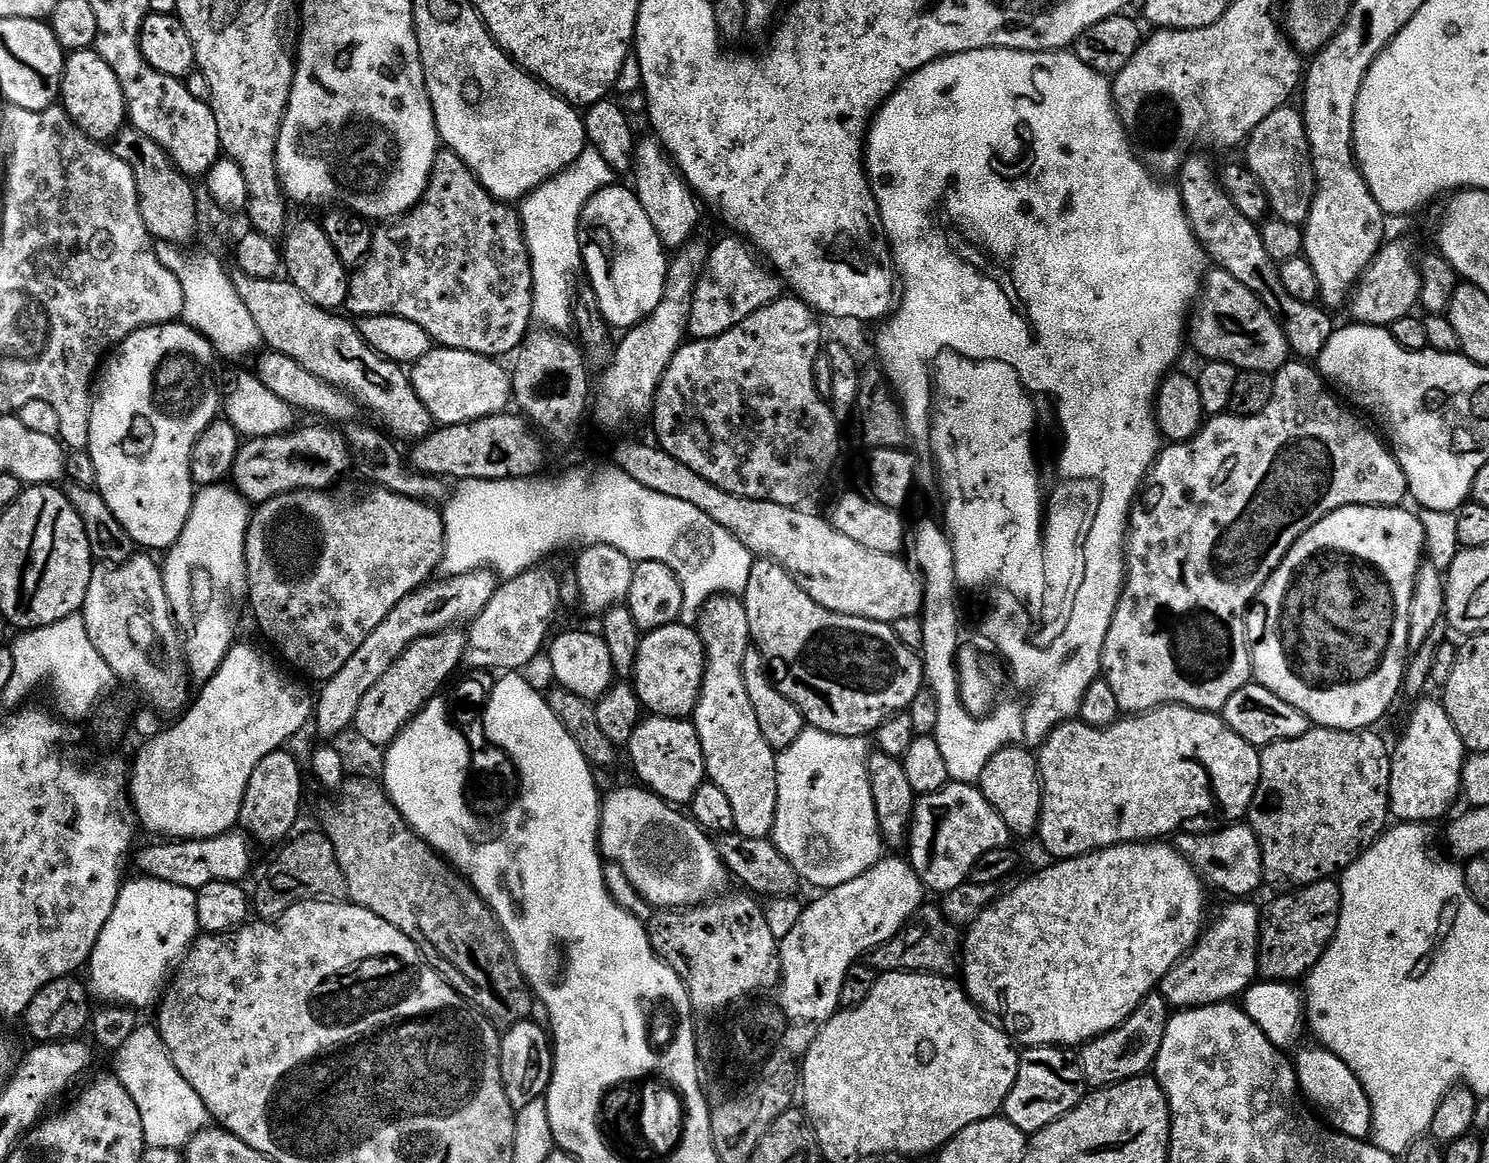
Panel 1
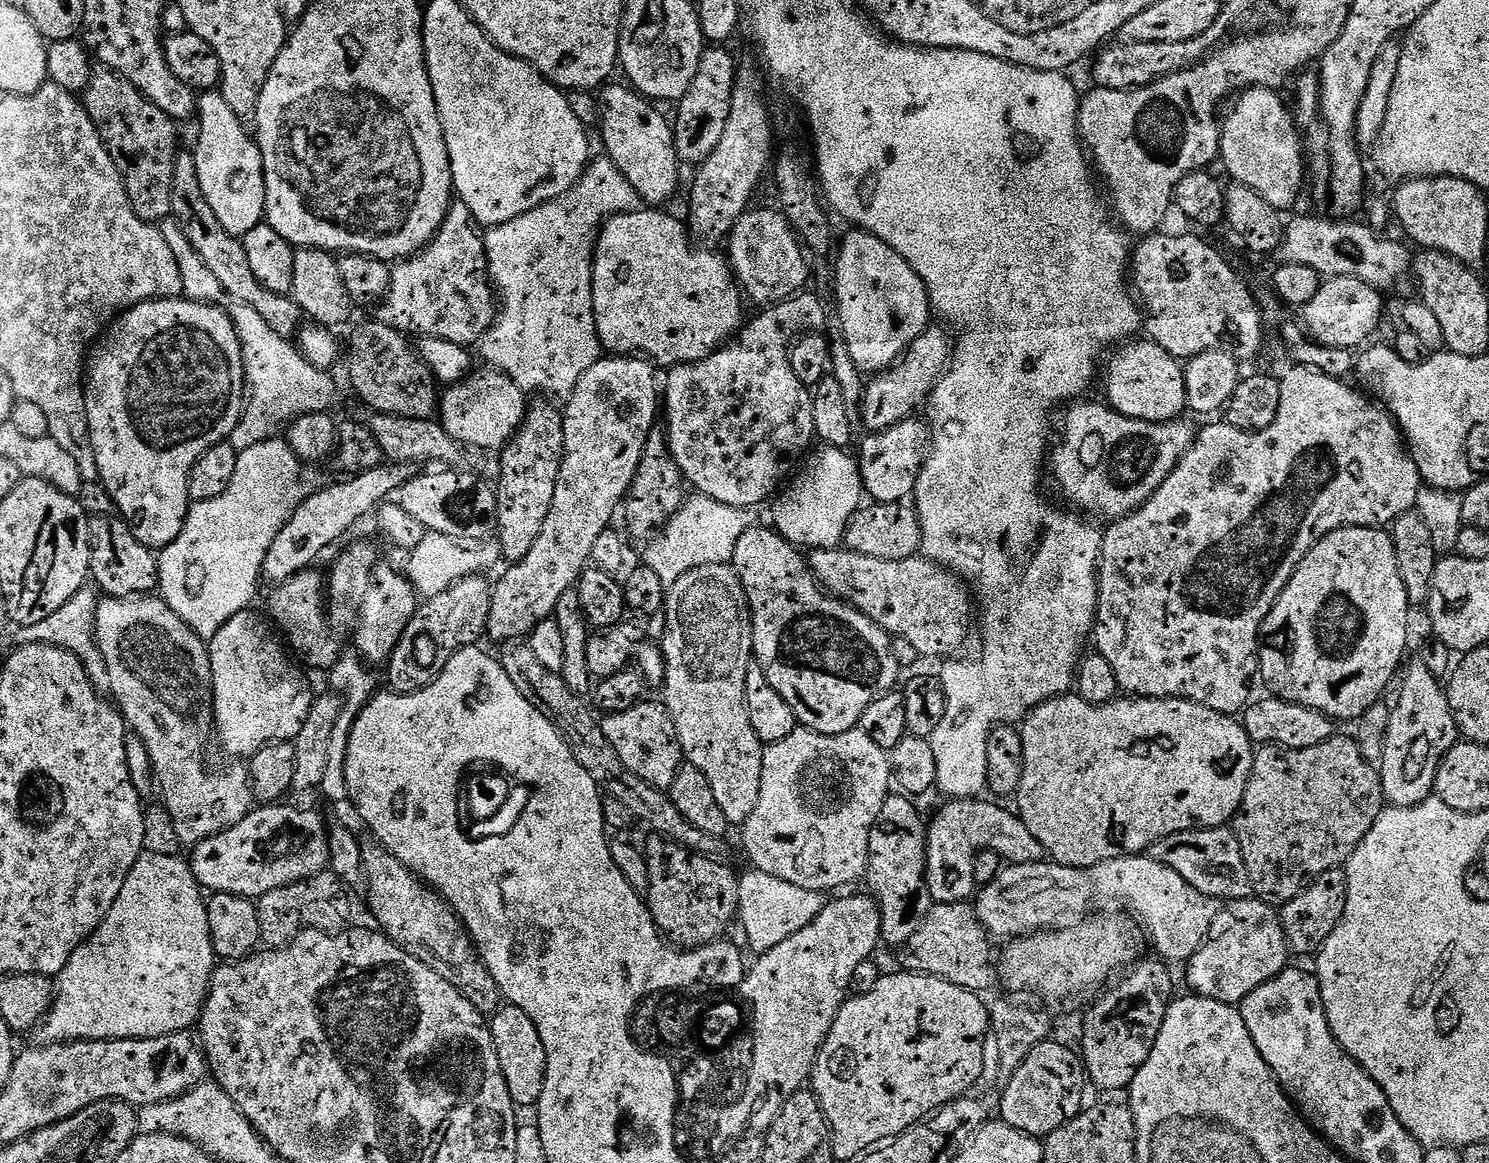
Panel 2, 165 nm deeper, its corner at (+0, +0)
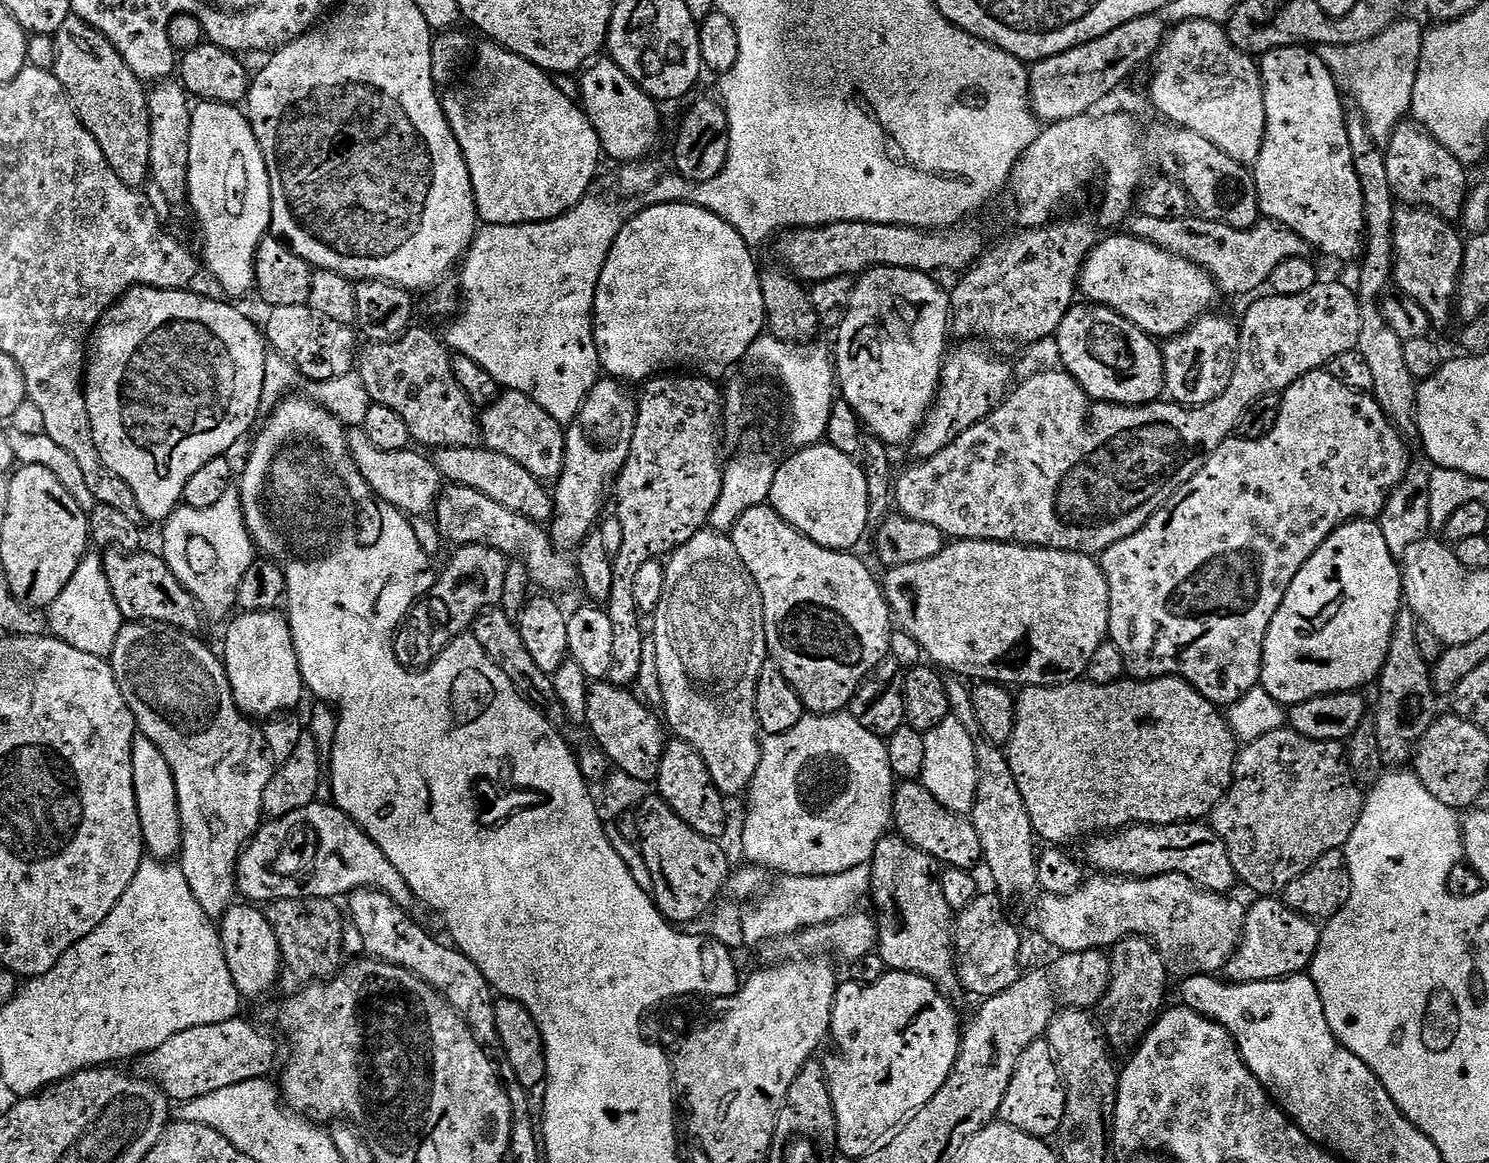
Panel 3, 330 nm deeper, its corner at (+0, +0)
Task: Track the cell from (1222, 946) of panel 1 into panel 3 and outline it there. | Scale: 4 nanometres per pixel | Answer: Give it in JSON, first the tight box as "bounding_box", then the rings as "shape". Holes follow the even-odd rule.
{"bounding_box":[1222,898,1322,984],"shape":[[[1256,898],[1256,900],[1251,905],[1247,905],[1245,914],[1244,914],[1244,929],[1240,935],[1240,944],[1234,950],[1234,954],[1228,960],[1227,964],[1224,965],[1222,969],[1222,976],[1225,981],[1229,984],[1249,984],[1250,982],[1266,982],[1267,980],[1284,980],[1287,976],[1294,976],[1300,973],[1303,973],[1305,970],[1311,969],[1312,959],[1314,954],[1318,950],[1320,945],[1320,934],[1322,931],[1321,925],[1314,920],[1308,920],[1302,914],[1298,914],[1294,910],[1290,910],[1287,906],[1284,905],[1283,899],[1280,898]]]}

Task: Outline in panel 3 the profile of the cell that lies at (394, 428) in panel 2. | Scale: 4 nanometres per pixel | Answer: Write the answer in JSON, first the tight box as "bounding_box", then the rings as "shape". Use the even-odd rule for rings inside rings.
{"bounding_box":[434,448,554,525],"shape":[[[441,448],[435,453],[434,463],[441,477],[449,485],[461,484],[470,490],[478,490],[478,494],[486,494],[486,498],[494,498],[494,502],[502,502],[506,510],[514,510],[526,519],[543,525],[551,521],[554,515],[554,496],[530,470],[522,470],[514,458],[506,458],[506,454],[492,452],[489,448]]]}

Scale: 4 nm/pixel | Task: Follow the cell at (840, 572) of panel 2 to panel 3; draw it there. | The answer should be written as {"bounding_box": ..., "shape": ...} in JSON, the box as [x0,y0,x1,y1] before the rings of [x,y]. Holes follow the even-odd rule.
{"bounding_box":[882,540,1110,688],"shape":[[[957,540],[945,543],[944,549],[926,562],[914,562],[911,566],[889,568],[883,573],[882,587],[892,609],[895,623],[900,624],[912,635],[912,640],[929,656],[937,669],[960,678],[969,676],[972,682],[991,682],[1030,688],[1056,688],[1059,684],[1075,684],[1087,673],[1090,658],[1108,640],[1108,619],[1110,618],[1110,590],[1099,563],[1091,556],[1080,552],[1063,552],[1053,548],[1034,548],[1027,544],[1001,544],[998,540]]]}

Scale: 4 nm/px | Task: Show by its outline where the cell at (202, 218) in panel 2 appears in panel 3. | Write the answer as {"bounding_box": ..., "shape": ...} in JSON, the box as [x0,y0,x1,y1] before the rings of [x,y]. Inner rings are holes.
{"bounding_box":[148,78,192,204],"shape":[[[169,78],[148,92],[150,114],[151,183],[172,204],[188,204],[188,167],[190,166],[190,130],[192,129],[190,97],[184,85]]]}

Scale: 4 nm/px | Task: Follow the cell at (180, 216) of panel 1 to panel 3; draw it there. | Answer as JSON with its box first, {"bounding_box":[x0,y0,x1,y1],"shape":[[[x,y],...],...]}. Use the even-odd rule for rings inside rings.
{"bounding_box":[55,14,152,190],"shape":[[[75,14],[66,18],[62,26],[56,32],[56,66],[55,73],[58,82],[66,90],[66,94],[76,105],[76,112],[80,115],[80,121],[90,130],[92,137],[102,146],[102,154],[106,154],[106,162],[126,182],[126,186],[137,190],[143,189],[149,183],[152,175],[152,162],[150,160],[150,114],[148,113],[148,92],[145,85],[126,66],[122,54],[114,50],[114,46],[100,31],[86,22],[82,22]]]}

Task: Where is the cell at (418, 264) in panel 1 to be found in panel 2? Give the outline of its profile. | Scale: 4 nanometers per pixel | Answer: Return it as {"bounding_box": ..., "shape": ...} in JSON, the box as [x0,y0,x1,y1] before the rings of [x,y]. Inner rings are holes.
{"bounding_box":[378,202,498,346],"shape":[[[453,202],[448,207],[442,226],[427,248],[407,260],[399,261],[391,271],[392,281],[378,308],[378,319],[386,326],[397,328],[405,334],[416,332],[415,334],[420,336],[446,338],[446,342],[476,346],[496,323],[498,297],[490,283],[484,238],[481,229],[474,223],[470,210],[464,204]]]}

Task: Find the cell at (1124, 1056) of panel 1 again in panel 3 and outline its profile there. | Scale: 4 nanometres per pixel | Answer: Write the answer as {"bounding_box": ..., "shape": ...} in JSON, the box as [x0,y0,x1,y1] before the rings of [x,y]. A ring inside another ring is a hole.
{"bounding_box":[1098,936,1170,1050],"shape":[[[1128,936],[1113,944],[1110,959],[1112,977],[1106,994],[1098,1005],[1098,1023],[1105,1040],[1113,1049],[1132,1050],[1147,1036],[1165,1007],[1164,991],[1168,988],[1170,973],[1155,944],[1143,936]]]}

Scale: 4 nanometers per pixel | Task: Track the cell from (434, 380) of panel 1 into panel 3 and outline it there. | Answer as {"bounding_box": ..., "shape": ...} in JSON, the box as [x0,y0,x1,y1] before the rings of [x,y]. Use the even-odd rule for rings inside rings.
{"bounding_box":[479,391,566,482],"shape":[[[501,391],[490,407],[479,413],[480,434],[483,447],[492,452],[506,454],[506,458],[514,458],[522,470],[530,470],[534,478],[542,482],[555,482],[560,479],[564,470],[566,446],[565,429],[538,402],[531,400],[521,392]]]}

